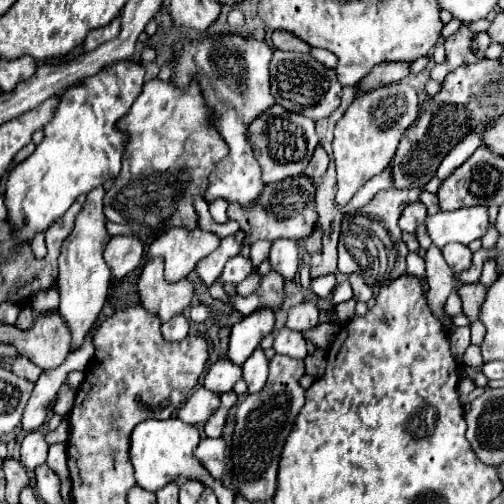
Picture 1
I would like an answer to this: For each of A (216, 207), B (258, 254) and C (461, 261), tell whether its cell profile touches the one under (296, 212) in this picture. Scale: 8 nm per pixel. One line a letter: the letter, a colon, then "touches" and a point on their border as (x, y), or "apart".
A: touches (227, 210)
B: touches (262, 239)
C: apart

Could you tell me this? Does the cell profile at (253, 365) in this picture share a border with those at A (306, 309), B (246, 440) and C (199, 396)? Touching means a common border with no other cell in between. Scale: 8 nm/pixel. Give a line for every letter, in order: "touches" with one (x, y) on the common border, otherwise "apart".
A: apart
B: touches (265, 382)
C: apart

